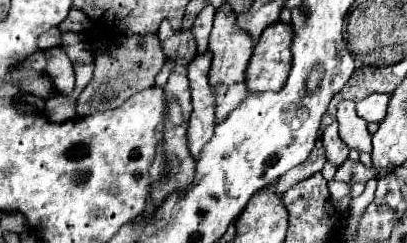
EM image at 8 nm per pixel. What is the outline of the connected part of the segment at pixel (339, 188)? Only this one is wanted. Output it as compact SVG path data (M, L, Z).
M330 180L330 182L328 182L328 188L330 188L330 196L332 196L334 200L340 200L340 198L344 198L344 196L350 192L350 186L348 186L348 184L336 182L336 180Z

